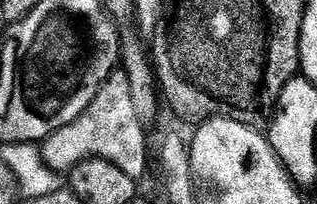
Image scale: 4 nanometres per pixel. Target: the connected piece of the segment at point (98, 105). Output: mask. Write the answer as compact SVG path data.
M116 70L106 77L105 83L107 86L96 94L95 101L78 113L85 124L83 134L91 136L91 144L87 146L83 157L86 160L113 162L137 182L142 181L142 176L147 172L147 136L143 133L145 124L139 120L134 110L129 78L123 70Z

